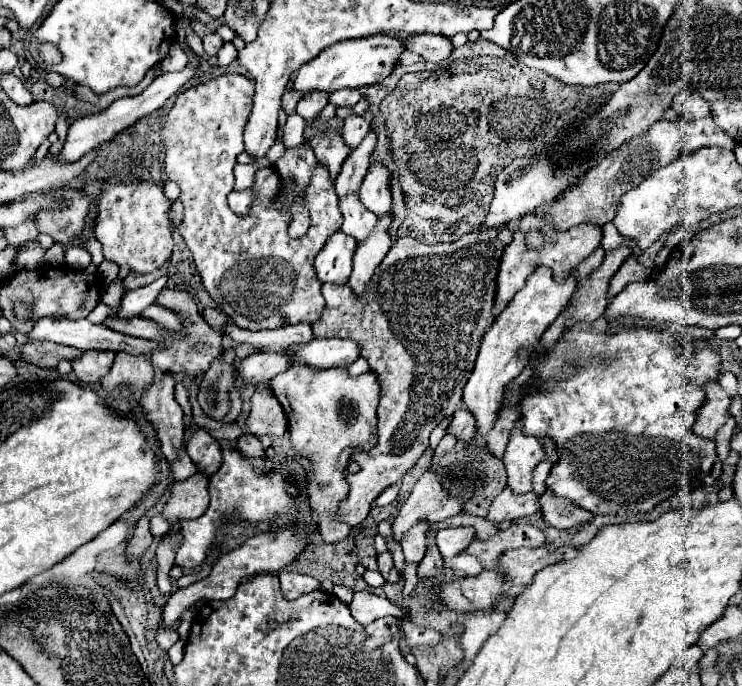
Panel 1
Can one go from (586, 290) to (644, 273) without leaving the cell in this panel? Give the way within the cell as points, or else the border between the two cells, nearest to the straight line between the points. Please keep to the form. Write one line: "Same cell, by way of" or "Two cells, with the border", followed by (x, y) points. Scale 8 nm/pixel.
Two cells, with the border (610, 299), (607, 291), (613, 275), (617, 273), (621, 265), (633, 254)

